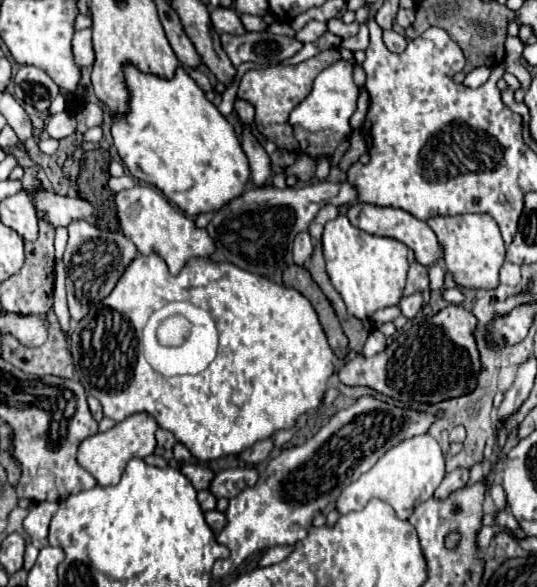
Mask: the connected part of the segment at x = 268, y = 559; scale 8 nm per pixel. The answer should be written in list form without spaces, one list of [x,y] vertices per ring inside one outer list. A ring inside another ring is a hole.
[[[273,546],[273,548],[269,548],[269,550],[261,556],[261,560],[257,562],[257,566],[259,566],[259,568],[263,568],[263,566],[277,564],[277,562],[285,560],[285,558],[289,556],[289,552],[291,552],[291,550],[293,550],[293,546]]]

